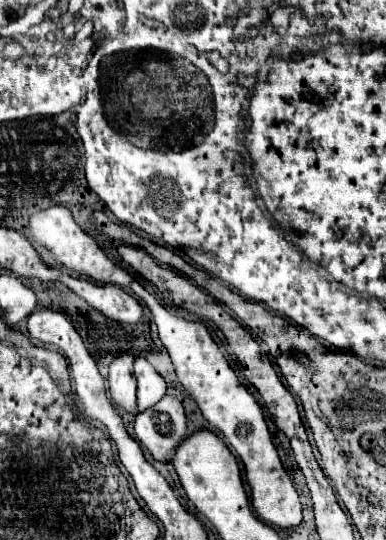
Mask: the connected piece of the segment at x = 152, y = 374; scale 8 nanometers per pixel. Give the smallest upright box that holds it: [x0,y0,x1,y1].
[135,360,165,410]

